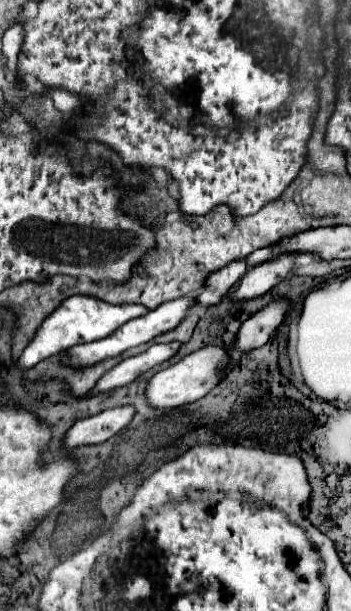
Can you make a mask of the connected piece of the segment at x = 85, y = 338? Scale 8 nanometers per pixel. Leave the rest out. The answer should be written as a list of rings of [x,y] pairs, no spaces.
[[[86,295],[68,297],[36,329],[36,335],[32,337],[32,341],[26,345],[26,349],[22,351],[22,355],[18,359],[18,369],[32,369],[36,363],[40,363],[48,357],[54,357],[58,353],[70,349],[72,345],[104,339],[110,333],[114,333],[120,325],[124,325],[126,321],[136,319],[144,313],[146,313],[146,309],[142,309],[140,305],[110,305],[110,303],[104,303],[94,297],[86,297]]]

